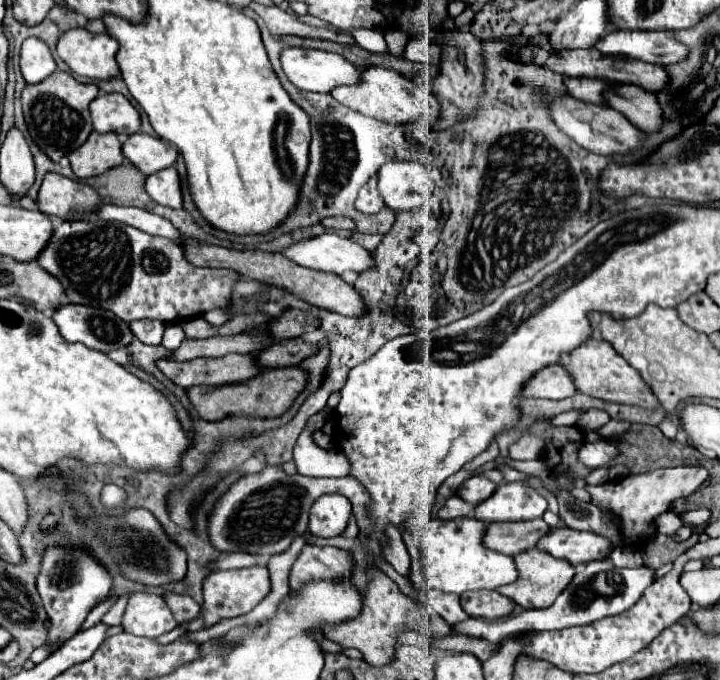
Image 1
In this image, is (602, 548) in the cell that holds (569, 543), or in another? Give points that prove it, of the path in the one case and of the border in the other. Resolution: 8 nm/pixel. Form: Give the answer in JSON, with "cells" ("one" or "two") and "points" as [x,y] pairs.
{"cells":"one","points":[[570,540]]}

